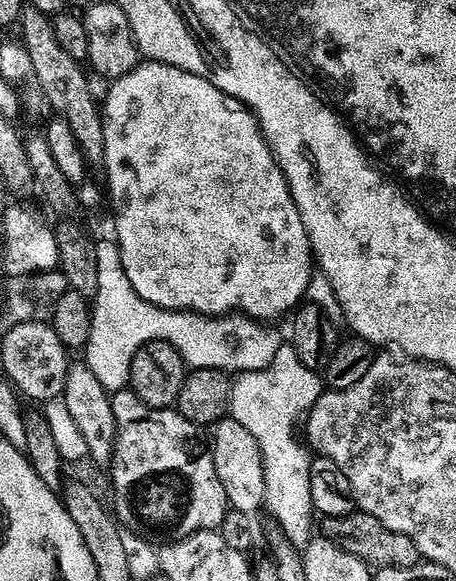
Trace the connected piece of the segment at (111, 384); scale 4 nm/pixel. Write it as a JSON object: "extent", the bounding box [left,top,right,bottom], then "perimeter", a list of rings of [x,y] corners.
{"extent":[85,240,281,391],"perimeter":[[[96,240],[97,251],[97,291],[91,306],[91,330],[85,346],[85,364],[93,375],[97,375],[97,383],[108,391],[124,388],[129,379],[129,367],[133,355],[139,346],[146,341],[167,341],[183,357],[184,366],[191,369],[221,369],[228,374],[235,375],[263,369],[273,363],[273,355],[277,355],[281,344],[279,333],[270,329],[270,324],[246,315],[208,315],[206,313],[192,313],[181,309],[162,309],[137,295],[129,283],[119,258],[119,246],[114,240]]]}

